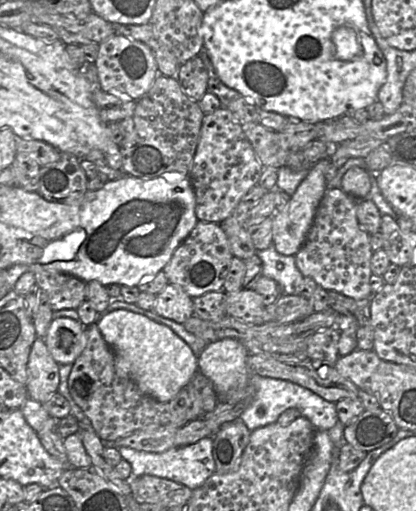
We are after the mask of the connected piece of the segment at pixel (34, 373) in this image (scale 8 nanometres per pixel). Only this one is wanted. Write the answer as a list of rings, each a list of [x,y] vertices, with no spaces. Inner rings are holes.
[[[36,337],[29,354],[26,389],[28,397],[44,404],[58,392],[60,364],[57,363],[42,337]]]

